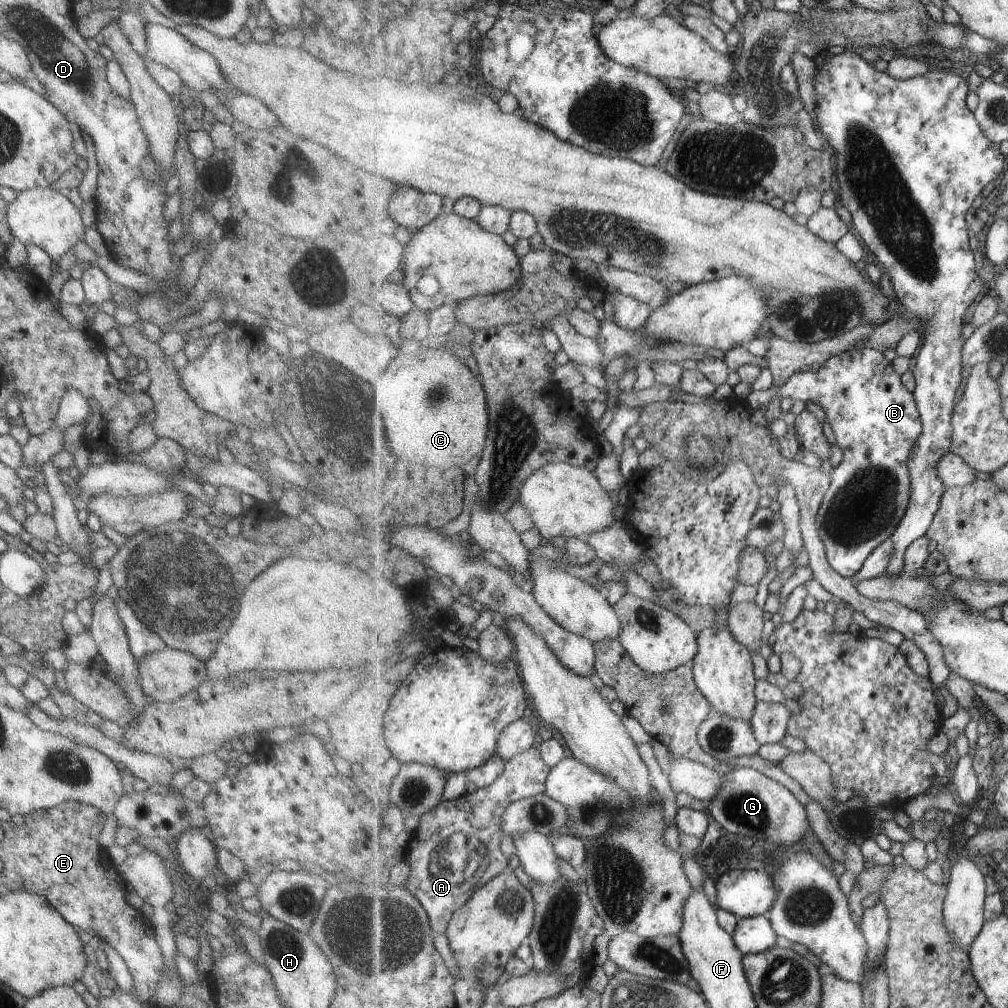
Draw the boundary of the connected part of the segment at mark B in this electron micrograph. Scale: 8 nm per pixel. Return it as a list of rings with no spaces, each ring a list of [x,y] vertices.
[[[861,348],[861,350],[851,350],[845,351],[844,353],[839,353],[834,357],[831,357],[827,362],[824,362],[819,366],[817,370],[805,370],[802,372],[797,372],[793,375],[786,383],[777,390],[773,385],[766,390],[751,391],[750,394],[745,398],[749,407],[752,409],[758,409],[761,404],[767,405],[770,400],[774,398],[785,398],[790,397],[793,400],[803,400],[806,402],[816,403],[823,408],[826,414],[826,422],[828,422],[834,432],[835,444],[842,449],[843,460],[833,468],[832,470],[832,483],[830,484],[830,489],[827,491],[825,498],[823,499],[822,505],[818,512],[818,529],[826,546],[826,555],[829,559],[830,565],[839,573],[841,576],[850,579],[851,576],[857,574],[857,572],[862,570],[862,566],[865,561],[871,556],[871,553],[878,547],[887,541],[888,538],[892,538],[893,533],[896,532],[897,527],[903,520],[903,517],[908,512],[908,504],[912,498],[912,474],[910,472],[909,462],[916,448],[916,442],[924,432],[923,422],[920,417],[920,410],[916,403],[916,398],[914,393],[909,392],[905,386],[903,386],[903,380],[901,380],[901,375],[893,370],[891,363],[887,362],[887,358],[883,356],[882,352],[872,348]]]

